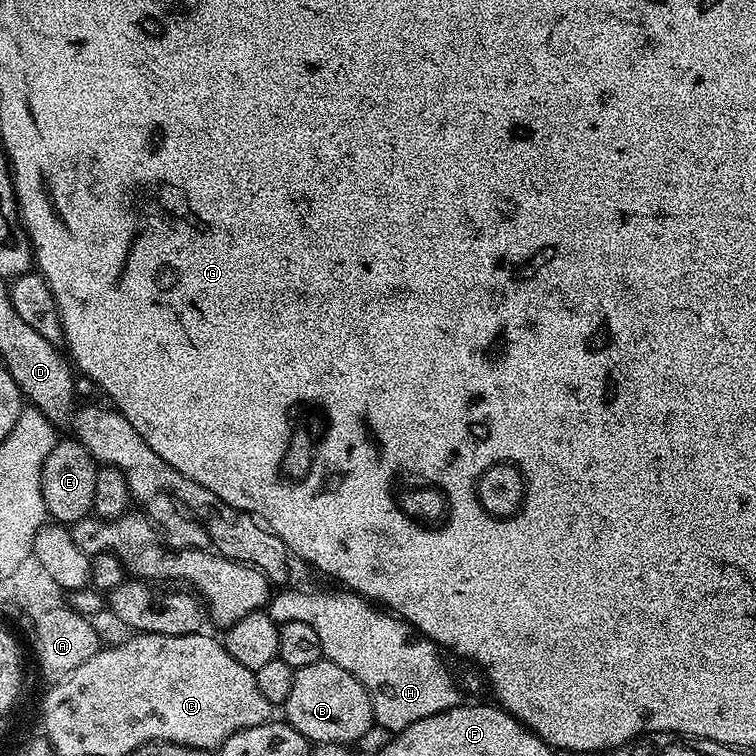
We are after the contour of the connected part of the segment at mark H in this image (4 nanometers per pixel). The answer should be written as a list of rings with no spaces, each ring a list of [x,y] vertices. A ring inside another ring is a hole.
[[[304,590],[277,591],[280,593],[277,596],[275,593],[266,605],[268,617],[275,620],[277,625],[282,625],[288,620],[307,622],[322,641],[323,659],[342,666],[342,670],[350,670],[350,674],[354,674],[354,678],[362,682],[372,700],[373,721],[377,725],[381,724],[388,734],[398,733],[422,718],[430,718],[461,703],[462,696],[456,689],[447,666],[440,661],[441,653],[437,645],[431,640],[413,634],[409,625],[401,622],[395,615],[373,606],[369,601],[354,594],[345,594],[343,591],[340,591],[341,593],[300,591]]]

